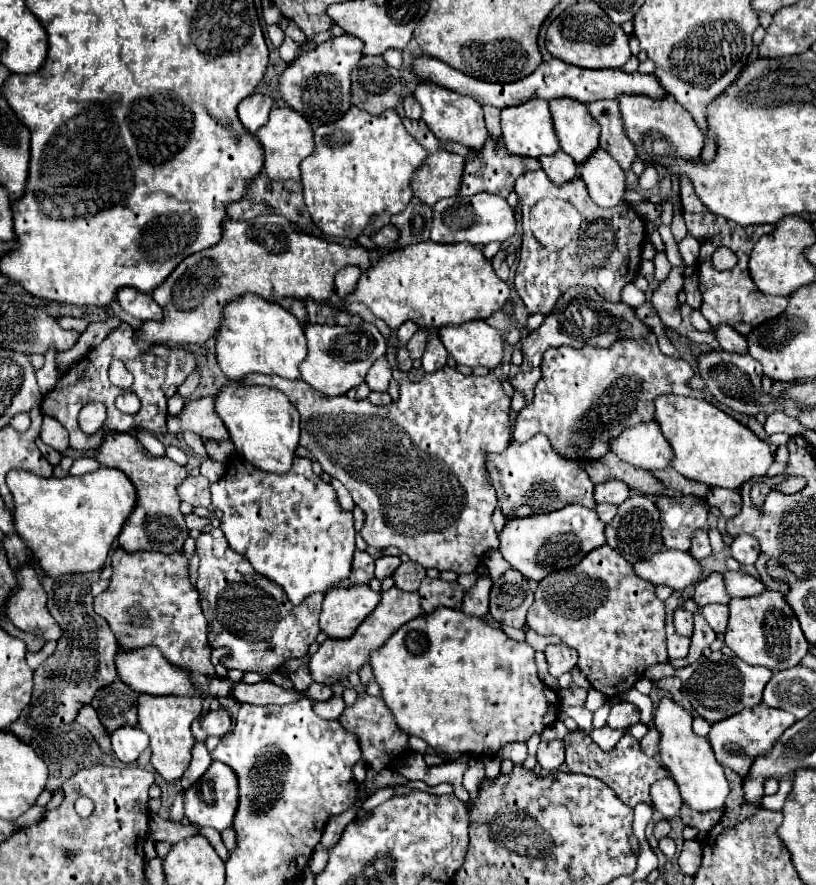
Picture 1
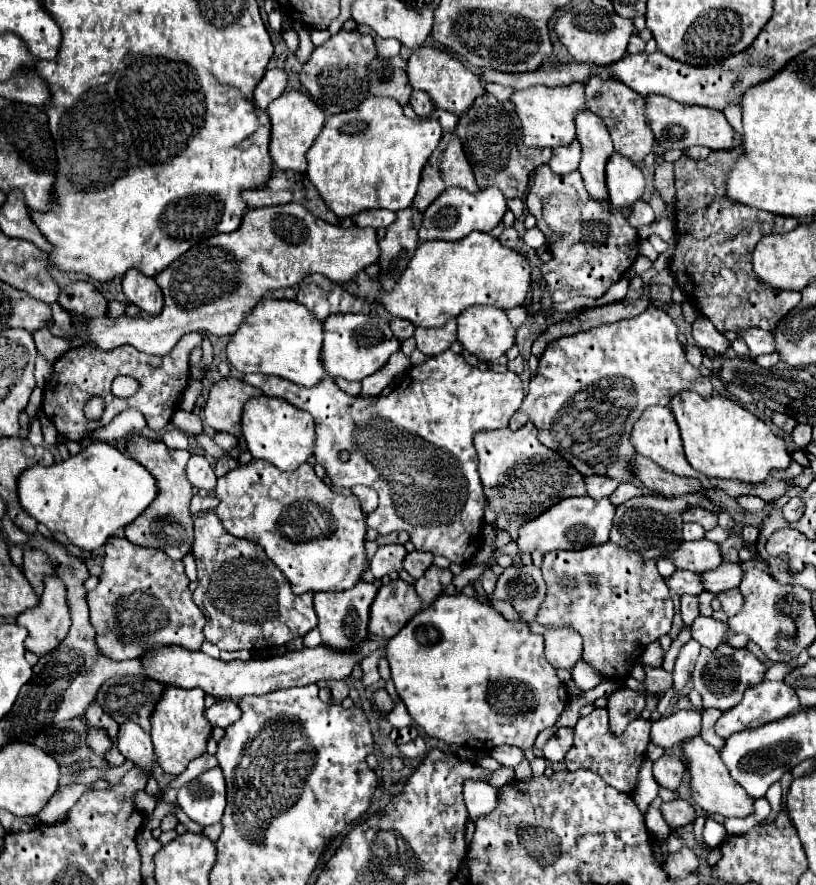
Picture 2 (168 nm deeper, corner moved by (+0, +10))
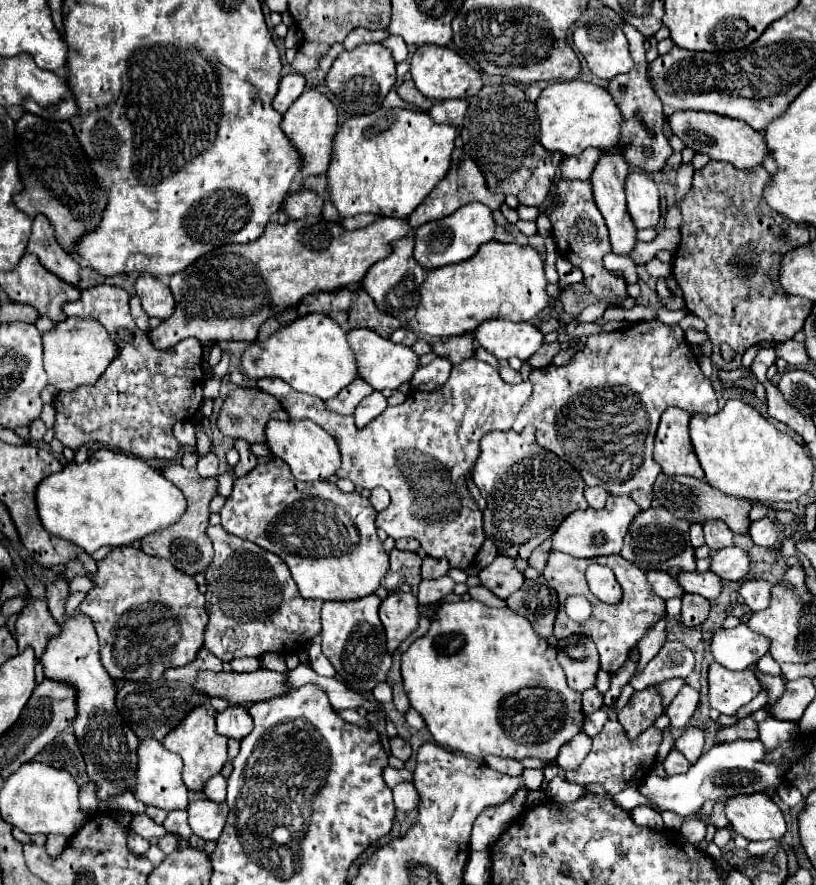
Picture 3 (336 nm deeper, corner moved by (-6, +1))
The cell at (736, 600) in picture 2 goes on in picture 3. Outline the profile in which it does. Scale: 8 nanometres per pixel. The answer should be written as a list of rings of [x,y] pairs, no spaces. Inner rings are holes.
[[[743,581],[737,589],[739,599],[749,607],[751,613],[763,611],[769,605],[769,589],[771,583],[767,581]]]

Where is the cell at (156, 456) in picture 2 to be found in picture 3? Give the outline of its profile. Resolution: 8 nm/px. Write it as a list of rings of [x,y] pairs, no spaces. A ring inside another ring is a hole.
[[[169,463],[167,467],[161,469],[163,477],[167,477],[171,483],[175,483],[187,499],[187,509],[181,515],[179,521],[175,521],[173,525],[169,525],[167,529],[159,529],[149,533],[147,537],[141,539],[141,551],[153,557],[163,557],[167,561],[171,561],[171,565],[187,575],[197,575],[203,573],[207,569],[207,565],[211,563],[213,557],[213,547],[211,541],[205,535],[207,529],[207,521],[209,521],[209,501],[215,497],[215,487],[217,481],[215,479],[203,479],[199,477],[197,469],[185,469],[181,463]]]

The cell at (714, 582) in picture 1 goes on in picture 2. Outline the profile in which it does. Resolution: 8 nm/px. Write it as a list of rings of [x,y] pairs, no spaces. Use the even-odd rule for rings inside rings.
[[[677,570],[675,574],[671,574],[669,578],[663,578],[665,584],[669,586],[671,592],[675,594],[701,594],[703,592],[703,584],[701,584],[701,576],[693,574],[689,570]]]

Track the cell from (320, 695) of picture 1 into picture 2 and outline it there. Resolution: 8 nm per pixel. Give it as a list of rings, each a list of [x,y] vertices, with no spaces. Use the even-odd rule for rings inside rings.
[[[325,680],[325,682],[319,682],[319,686],[323,688],[323,686],[327,686],[327,688],[331,688],[331,692],[333,692],[333,702],[335,704],[339,704],[343,698],[347,698],[347,694],[349,694],[349,686],[345,684],[345,680]]]

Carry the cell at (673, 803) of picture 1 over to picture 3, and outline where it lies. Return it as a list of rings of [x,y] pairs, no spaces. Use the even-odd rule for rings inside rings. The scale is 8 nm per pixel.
[[[671,751],[667,755],[667,759],[663,761],[663,767],[665,767],[667,775],[681,775],[681,773],[687,773],[691,763],[679,751]]]

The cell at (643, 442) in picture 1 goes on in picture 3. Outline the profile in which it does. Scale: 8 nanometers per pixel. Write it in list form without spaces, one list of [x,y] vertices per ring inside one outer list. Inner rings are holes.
[[[675,407],[661,415],[655,433],[655,461],[661,465],[665,475],[689,475],[703,477],[703,469],[695,459],[695,451],[689,439],[689,413]]]

